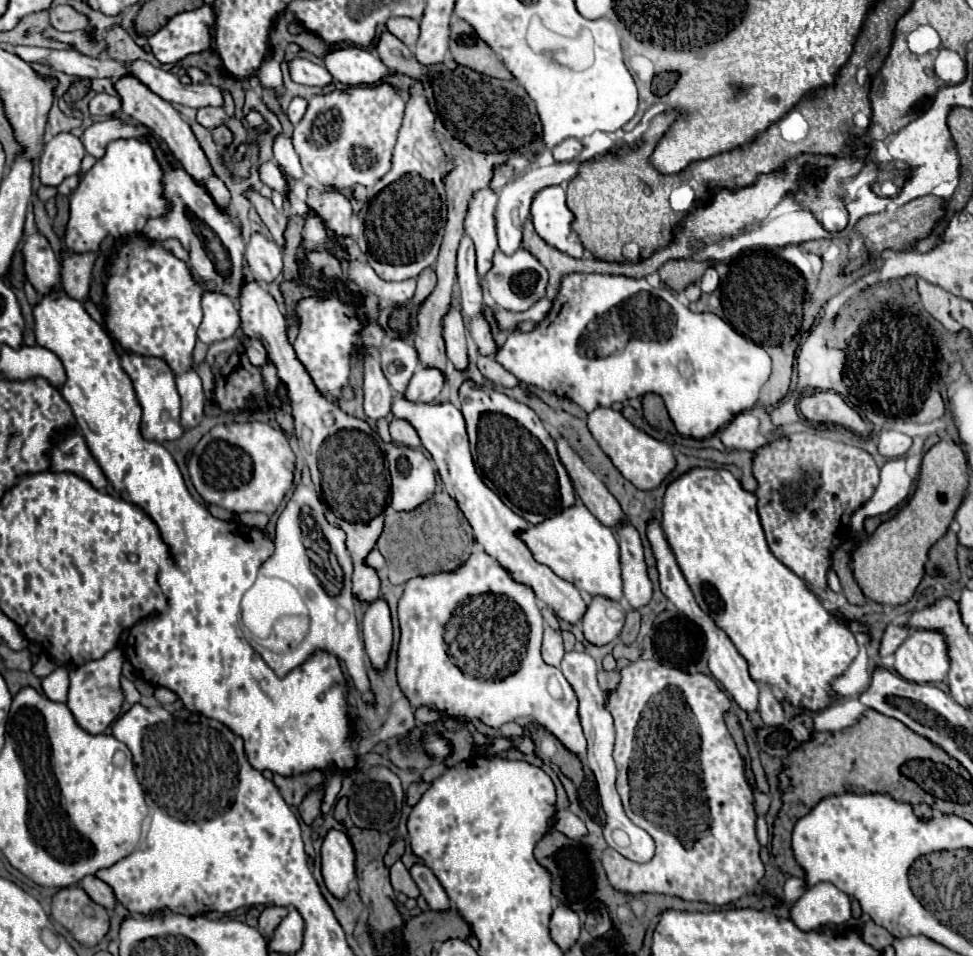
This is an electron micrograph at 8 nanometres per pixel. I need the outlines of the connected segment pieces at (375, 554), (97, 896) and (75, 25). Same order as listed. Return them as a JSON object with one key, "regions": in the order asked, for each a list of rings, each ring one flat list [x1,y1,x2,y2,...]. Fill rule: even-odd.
{"regions":[[[377,547,369,551,369,555,365,557,365,565,373,567,375,571,381,571,381,569,385,567,385,559,381,557,381,553,379,553,379,549,377,549]],[[89,875,89,877,85,877,85,879,81,881,81,887,85,889,85,893,87,893,93,901,97,901,99,905,103,905,105,909,109,909,109,911,115,909,115,905,117,905,115,893,113,893,113,889,111,889,105,881,97,879,95,875]],[[57,5,49,9,49,21,59,31,77,31,89,27,89,17,75,11,71,5]]]}

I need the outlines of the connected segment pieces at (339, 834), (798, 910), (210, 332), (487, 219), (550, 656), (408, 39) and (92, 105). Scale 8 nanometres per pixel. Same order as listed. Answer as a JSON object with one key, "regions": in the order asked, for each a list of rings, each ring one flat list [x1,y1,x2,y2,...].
{"regions":[[[329,831,323,839,321,875,329,893,343,901,349,891,349,883,355,879,355,851,343,831]],[[817,883,807,887,805,893,791,903,791,921,803,929,813,931,819,925,841,925,851,919,851,901,831,883]],[[195,277,195,281,199,285,203,285,203,297,201,297,201,307,203,307,203,321,197,329,197,339,201,339,203,343,211,345,215,341,223,341,235,335,235,331,239,329,239,313,233,305,233,301,229,301,229,297,225,297,225,293,213,293,211,289,205,289,205,283,201,281,201,277]],[[487,187,477,191,475,199,469,205,469,213,465,219,465,233,475,243,477,253,477,273,483,285,485,273,493,267,493,253,499,249,495,235,495,205,497,195]],[[545,627,545,633,543,633,543,647,541,647,541,657,547,665,553,665,553,667,559,667,561,659,563,659,565,651,563,651,563,639,561,635,551,629,551,627]],[[391,17,385,23,385,27,387,27,389,33,393,33,397,39,401,39,409,49,415,47,417,37,419,37,419,23,415,19,409,19,409,17]],[[97,93,93,95,93,99,89,101,89,113,93,117,105,117,111,115,115,111,121,109,121,99,115,95,107,95,107,93]]]}

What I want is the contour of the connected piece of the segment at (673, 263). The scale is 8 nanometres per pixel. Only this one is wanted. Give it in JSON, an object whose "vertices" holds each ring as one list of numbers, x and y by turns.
{"vertices":[[671,259,659,269,661,281,673,291,683,291,691,285,691,261,689,259]]}

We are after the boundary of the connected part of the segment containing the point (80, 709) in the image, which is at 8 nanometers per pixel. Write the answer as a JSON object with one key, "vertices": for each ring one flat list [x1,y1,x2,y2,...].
{"vertices":[[113,649,105,657,89,661,77,669,71,669,69,673,71,685,69,685,67,707,71,709,75,721,93,735,103,733,121,713,121,703,125,699,121,689,121,665,123,665,123,653,119,649]]}

